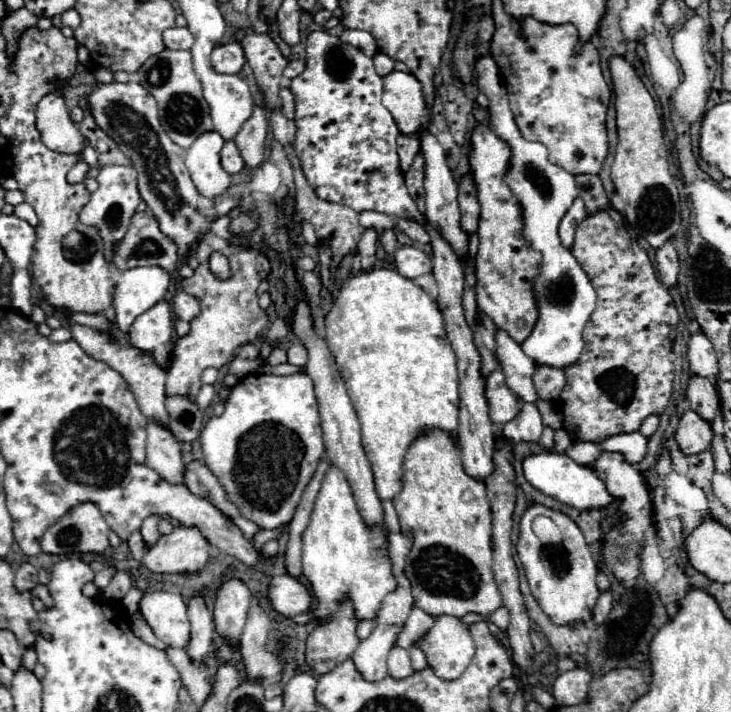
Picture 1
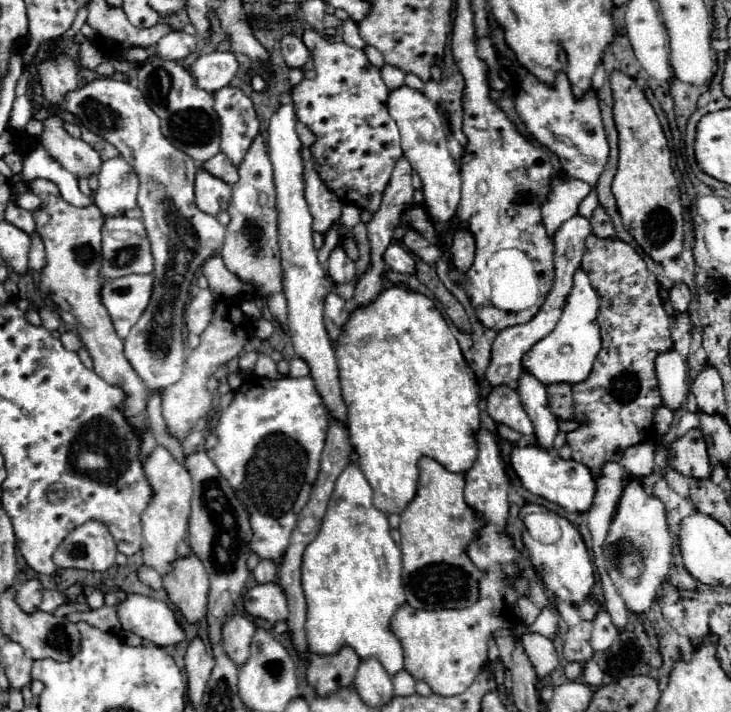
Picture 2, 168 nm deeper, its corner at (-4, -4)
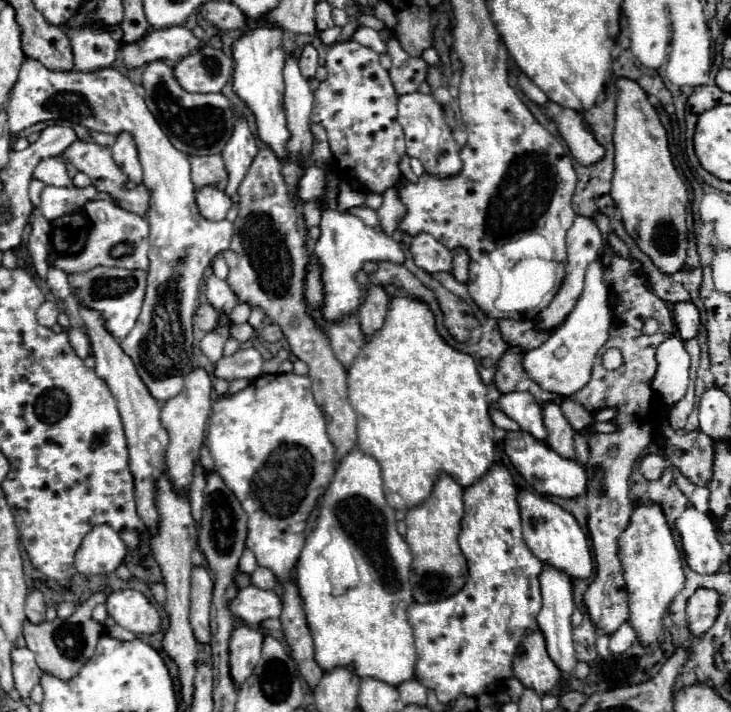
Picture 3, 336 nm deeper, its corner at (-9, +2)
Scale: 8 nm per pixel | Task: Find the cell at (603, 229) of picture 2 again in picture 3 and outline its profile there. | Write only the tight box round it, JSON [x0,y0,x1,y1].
[610,233,630,257]

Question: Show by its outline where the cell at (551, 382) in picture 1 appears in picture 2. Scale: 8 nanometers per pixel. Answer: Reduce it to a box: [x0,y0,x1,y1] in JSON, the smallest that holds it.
[547,383,573,419]

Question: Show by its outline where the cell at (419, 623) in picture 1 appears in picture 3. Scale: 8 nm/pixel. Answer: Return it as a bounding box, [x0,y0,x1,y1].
[294,447,416,687]

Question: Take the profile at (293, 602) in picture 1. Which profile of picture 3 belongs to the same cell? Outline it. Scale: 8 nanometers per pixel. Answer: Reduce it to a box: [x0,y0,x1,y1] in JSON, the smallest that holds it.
[230,585,280,627]

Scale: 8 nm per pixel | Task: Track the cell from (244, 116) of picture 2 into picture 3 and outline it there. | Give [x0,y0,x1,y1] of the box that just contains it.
[222,117,258,203]

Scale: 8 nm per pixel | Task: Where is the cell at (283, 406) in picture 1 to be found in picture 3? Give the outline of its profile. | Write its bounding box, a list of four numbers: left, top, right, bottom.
[206,373,334,583]

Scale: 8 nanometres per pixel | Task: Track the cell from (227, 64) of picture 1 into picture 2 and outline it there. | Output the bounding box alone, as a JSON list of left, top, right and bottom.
[189,51,239,93]

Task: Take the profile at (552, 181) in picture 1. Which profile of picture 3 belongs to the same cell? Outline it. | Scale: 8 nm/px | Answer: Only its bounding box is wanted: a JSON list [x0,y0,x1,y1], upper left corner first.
[524,261,612,397]

